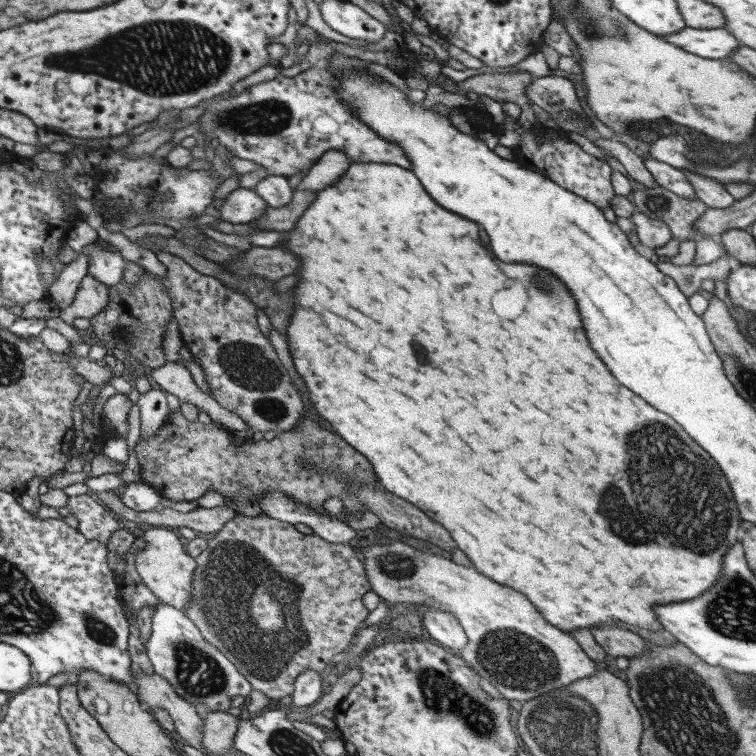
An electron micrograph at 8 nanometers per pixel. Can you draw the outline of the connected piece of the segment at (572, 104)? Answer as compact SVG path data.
M554 74L535 77L525 85L525 96L553 116L561 110L570 110L585 116L575 86L565 76Z

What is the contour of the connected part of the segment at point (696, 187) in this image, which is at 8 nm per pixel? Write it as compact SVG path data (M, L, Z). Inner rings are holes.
M684 169L681 172L692 186L696 198L706 204L708 208L723 210L735 202L721 181L703 176L702 173L691 172L691 170Z

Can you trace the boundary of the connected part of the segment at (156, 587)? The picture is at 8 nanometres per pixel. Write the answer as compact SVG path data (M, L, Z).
M161 526L148 530L141 528L138 535L143 539L143 548L139 552L135 552L137 578L141 579L141 582L158 598L161 604L167 604L183 611L183 608L187 608L187 604L191 600L191 578L193 570L195 570L195 561L183 551L179 539L172 531L169 531L169 528L163 529Z

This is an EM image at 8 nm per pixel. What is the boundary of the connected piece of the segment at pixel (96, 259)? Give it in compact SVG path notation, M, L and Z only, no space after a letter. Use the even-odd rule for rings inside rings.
M89 244L82 248L81 253L89 255L87 275L106 289L121 282L123 258L117 252L99 251L98 248Z

